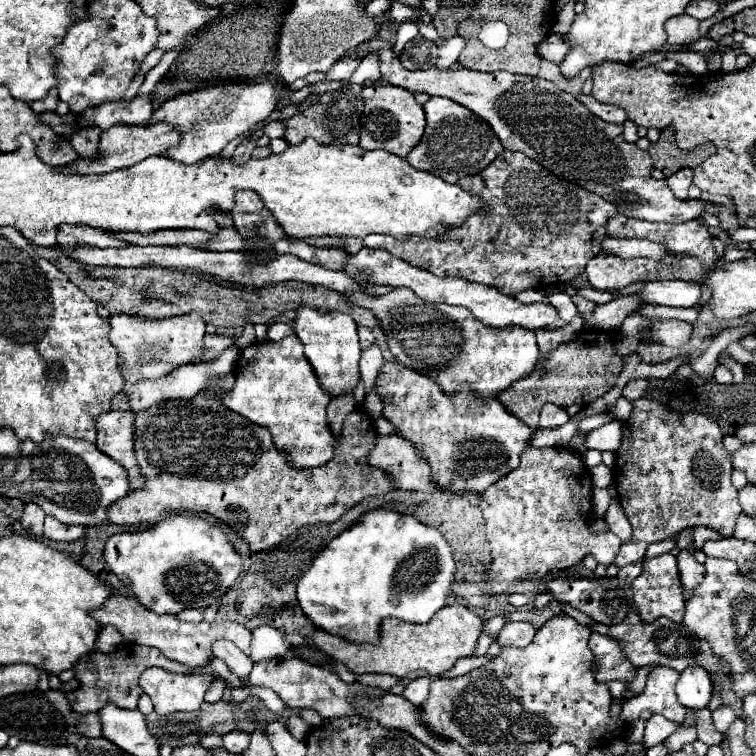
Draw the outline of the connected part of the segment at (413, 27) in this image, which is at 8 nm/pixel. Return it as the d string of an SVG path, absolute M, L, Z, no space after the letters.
M401 24L396 33L395 43L393 45L393 51L397 56L401 55L405 44L415 36L419 34L419 28L417 24Z

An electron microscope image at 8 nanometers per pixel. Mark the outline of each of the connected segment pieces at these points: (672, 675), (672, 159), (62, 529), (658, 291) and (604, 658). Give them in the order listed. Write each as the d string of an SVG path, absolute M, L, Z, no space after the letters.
M667 666L653 668L649 672L645 690L639 696L623 702L621 718L631 722L631 720L637 720L641 716L641 712L649 710L653 714L665 716L667 720L671 720L675 724L683 724L689 710L685 706L681 706L675 696L677 680L679 680L679 672L675 672Z
M667 128L661 130L659 140L649 146L649 156L653 160L653 166L659 168L665 174L665 178L669 178L681 168L695 168L697 164L701 164L709 154L703 148L705 146L695 148L691 152L683 152L673 140L673 128Z
M47 516L45 518L45 530L43 530L43 534L49 540L55 540L55 542L73 542L73 540L81 538L83 532L85 532L83 526L77 526L77 524L61 524L53 516Z
M655 280L655 282L645 282L645 286L635 294L643 304L695 308L701 298L701 286L683 280Z
M591 634L589 648L597 658L597 680L611 682L611 680L623 680L633 682L637 668L625 658L623 648L617 640L601 634Z

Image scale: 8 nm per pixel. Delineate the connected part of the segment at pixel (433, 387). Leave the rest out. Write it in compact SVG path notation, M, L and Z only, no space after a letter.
M393 362L383 364L381 374L375 380L375 392L383 400L383 418L391 422L397 436L413 442L415 452L431 466L431 480L449 494L485 492L491 484L519 466L519 456L523 448L529 446L529 438L535 432L527 428L517 416L511 416L497 398L483 400L467 384L459 386L453 394L445 394L431 378Z

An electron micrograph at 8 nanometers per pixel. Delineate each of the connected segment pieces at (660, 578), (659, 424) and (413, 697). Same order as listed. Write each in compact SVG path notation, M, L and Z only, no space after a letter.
M661 554L655 558L643 560L643 572L637 576L637 580L631 584L633 600L639 608L641 620L651 622L657 618L669 618L675 624L683 622L683 588L677 574L677 558L673 554Z
M639 398L633 402L633 412L627 422L623 422L623 440L615 452L615 490L619 504L633 526L633 536L629 542L623 542L613 564L623 568L625 564L643 560L645 550L653 542L661 542L679 534L685 528L705 526L721 534L721 538L731 538L735 520L741 514L737 500L737 488L731 484L731 454L723 448L723 434L719 426L705 414L687 412L675 414L667 406Z
M417 678L413 682L409 682L403 690L403 698L409 700L411 704L423 704L423 700L427 700L427 692L429 692L429 678Z

